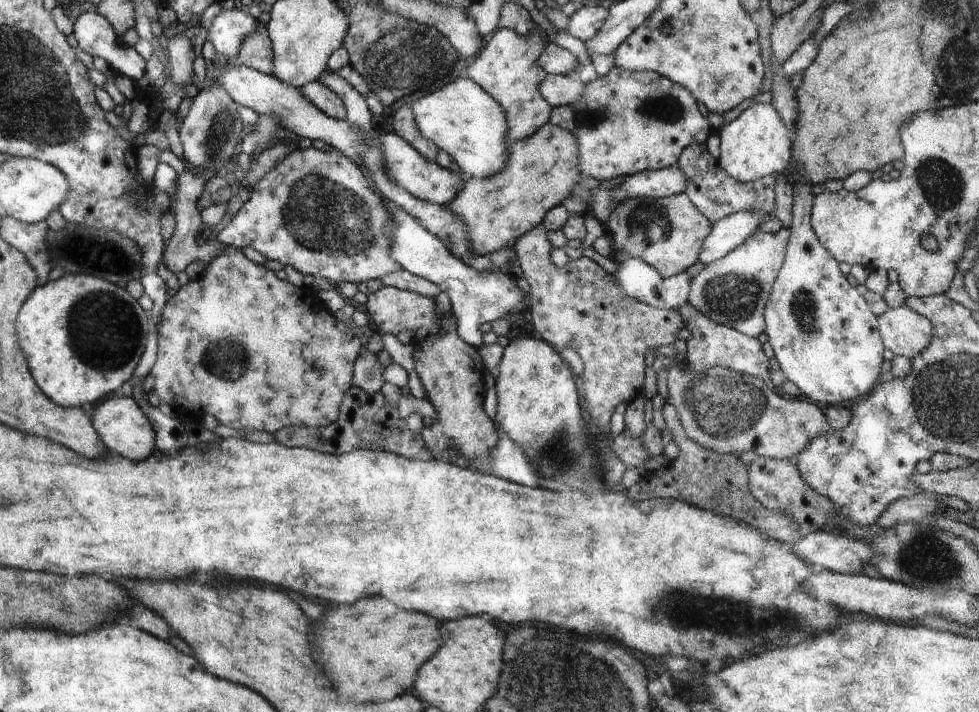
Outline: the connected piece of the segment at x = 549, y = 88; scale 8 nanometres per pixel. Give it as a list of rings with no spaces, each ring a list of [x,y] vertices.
[[[547,74],[542,83],[542,94],[552,108],[578,102],[582,98],[585,84],[580,79],[565,75]]]

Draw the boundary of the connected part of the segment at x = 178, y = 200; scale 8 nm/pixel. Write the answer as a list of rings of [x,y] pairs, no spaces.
[[[191,170],[178,175],[178,180],[176,180],[176,190],[174,190],[174,198],[171,198],[170,208],[170,211],[174,215],[176,226],[174,226],[172,238],[167,242],[167,251],[163,252],[165,267],[168,271],[172,272],[172,274],[178,275],[180,272],[186,271],[186,267],[193,262],[202,262],[206,264],[207,267],[210,262],[218,256],[218,250],[212,245],[202,248],[200,244],[196,242],[198,232],[203,228],[201,212],[198,212],[196,200],[202,196],[207,179],[206,176]]]

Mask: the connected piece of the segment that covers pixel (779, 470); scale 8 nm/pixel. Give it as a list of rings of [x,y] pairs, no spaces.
[[[758,457],[752,464],[748,465],[749,486],[752,496],[769,510],[778,510],[789,514],[796,522],[800,538],[812,532],[826,529],[826,524],[848,530],[854,538],[870,539],[873,535],[878,535],[882,529],[875,523],[870,527],[858,526],[846,522],[844,518],[840,518],[833,510],[832,502],[828,501],[824,496],[816,494],[814,490],[802,480],[796,463],[786,460],[773,460],[772,458]]]

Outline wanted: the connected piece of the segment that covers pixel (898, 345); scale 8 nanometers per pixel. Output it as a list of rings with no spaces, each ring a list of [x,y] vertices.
[[[906,305],[889,307],[887,312],[877,317],[877,320],[880,338],[894,355],[912,359],[930,344],[932,338],[930,320],[916,314]]]

